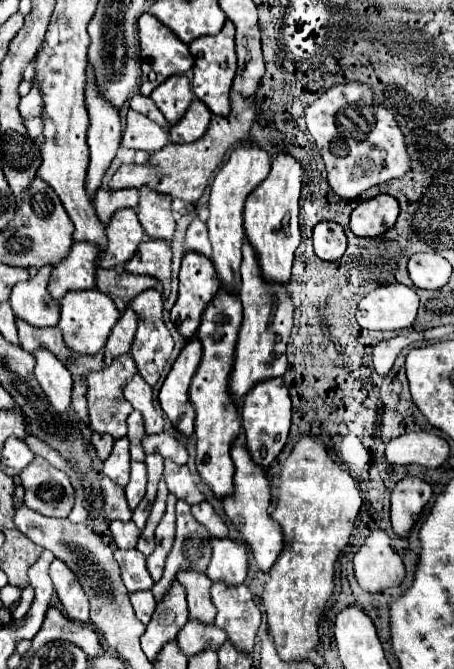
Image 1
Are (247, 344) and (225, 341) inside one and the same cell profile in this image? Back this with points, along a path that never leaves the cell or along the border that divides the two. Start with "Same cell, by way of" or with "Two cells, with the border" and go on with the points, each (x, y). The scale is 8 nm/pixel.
Two cells, with the border (238, 295), (242, 302), (243, 321), (239, 330), (238, 340), (236, 343), (233, 367), (228, 381), (228, 391), (231, 400), (239, 407)

